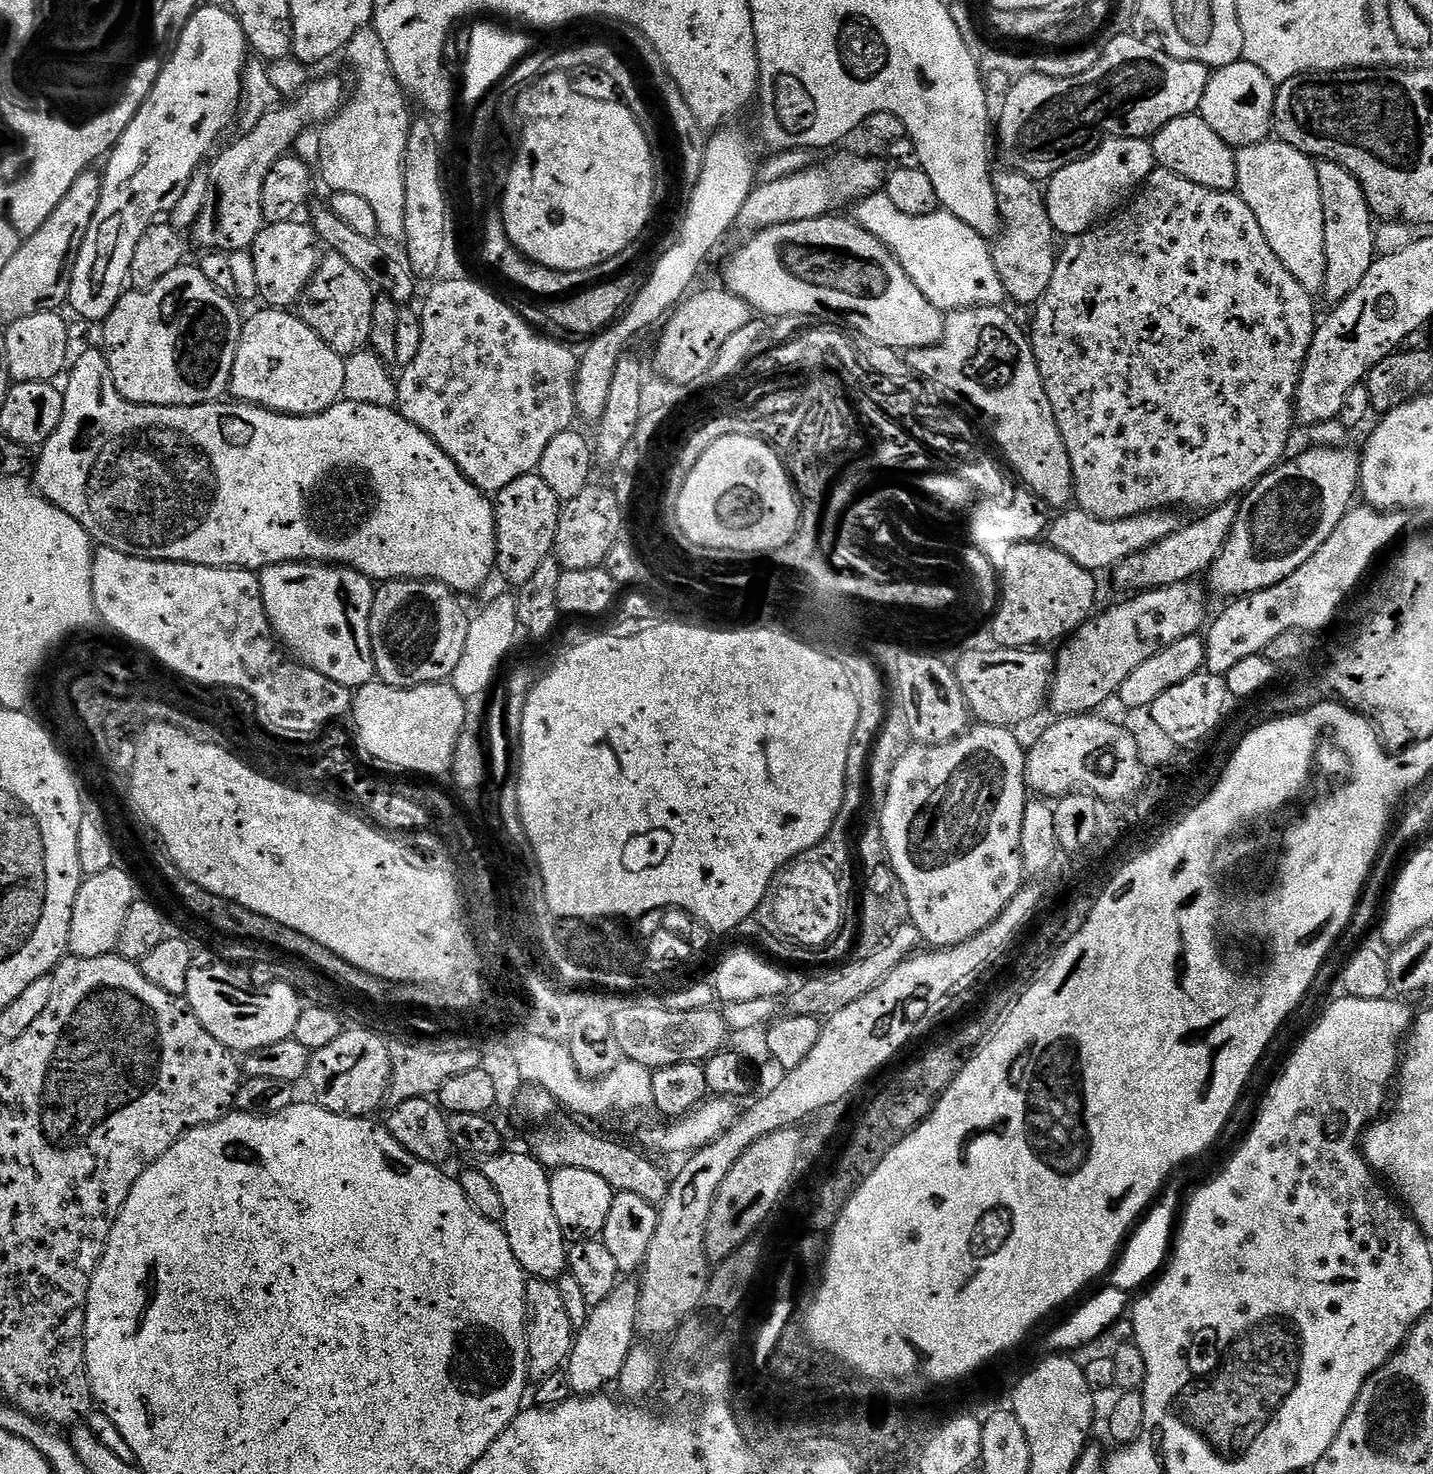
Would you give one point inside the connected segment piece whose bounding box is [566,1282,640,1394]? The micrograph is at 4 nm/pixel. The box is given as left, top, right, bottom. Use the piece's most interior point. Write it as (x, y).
(599, 1355)

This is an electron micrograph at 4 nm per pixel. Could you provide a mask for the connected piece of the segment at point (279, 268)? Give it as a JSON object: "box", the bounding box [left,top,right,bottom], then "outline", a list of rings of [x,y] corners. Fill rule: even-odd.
{"box":[250,220,322,310],"outline":[[[287,220],[268,224],[252,243],[250,251],[257,270],[257,286],[265,305],[281,310],[291,309],[304,295],[322,259],[322,252],[316,249],[318,239],[313,225],[308,222],[300,223]]]}

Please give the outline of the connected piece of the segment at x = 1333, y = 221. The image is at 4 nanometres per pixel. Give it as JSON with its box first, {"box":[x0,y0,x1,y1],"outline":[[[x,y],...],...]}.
{"box":[1316,160,1376,302],"outline":[[[1329,160],[1316,164],[1319,186],[1325,208],[1325,245],[1327,247],[1327,272],[1323,293],[1332,302],[1339,302],[1354,292],[1364,280],[1376,260],[1376,222],[1365,196],[1365,190],[1356,176]]]}

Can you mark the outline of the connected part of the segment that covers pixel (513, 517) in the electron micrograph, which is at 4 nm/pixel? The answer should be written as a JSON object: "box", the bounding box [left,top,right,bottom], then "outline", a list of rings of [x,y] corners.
{"box":[494,474,562,586],"outline":[[[539,474],[523,476],[498,493],[494,500],[498,517],[498,572],[521,586],[538,574],[556,547],[562,501]]]}

